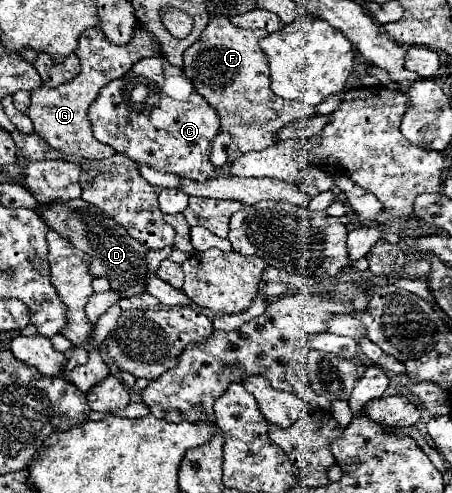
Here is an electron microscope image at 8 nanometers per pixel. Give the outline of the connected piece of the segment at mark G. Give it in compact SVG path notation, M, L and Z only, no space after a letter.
M89 27L83 31L79 45L75 49L79 61L81 61L81 73L71 79L69 83L63 83L55 89L41 85L37 89L31 91L31 103L27 107L27 115L31 117L33 125L35 125L35 133L41 135L51 147L67 153L67 155L81 155L85 159L107 159L111 155L115 155L115 149L111 149L109 145L95 141L93 131L91 131L91 121L89 121L89 107L93 105L93 101L97 99L99 91L113 79L123 77L133 63L141 61L143 57L161 57L161 45L157 43L155 35L151 35L151 31L147 31L145 27L135 27L131 43L125 45L117 45L111 43L103 31L99 31L99 27Z

